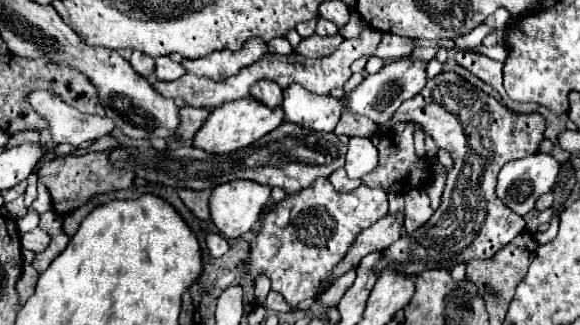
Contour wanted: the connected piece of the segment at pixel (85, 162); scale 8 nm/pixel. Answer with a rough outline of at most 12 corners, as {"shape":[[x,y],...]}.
{"shape":[[107,152],[43,162],[39,184],[65,218],[99,194],[129,188]]}

